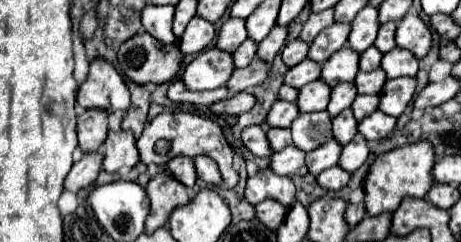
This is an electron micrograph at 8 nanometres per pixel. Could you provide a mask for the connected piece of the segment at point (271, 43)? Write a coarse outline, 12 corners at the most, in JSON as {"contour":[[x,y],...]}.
{"contour":[[273,27],[257,57],[271,63],[281,51],[287,27]]}

